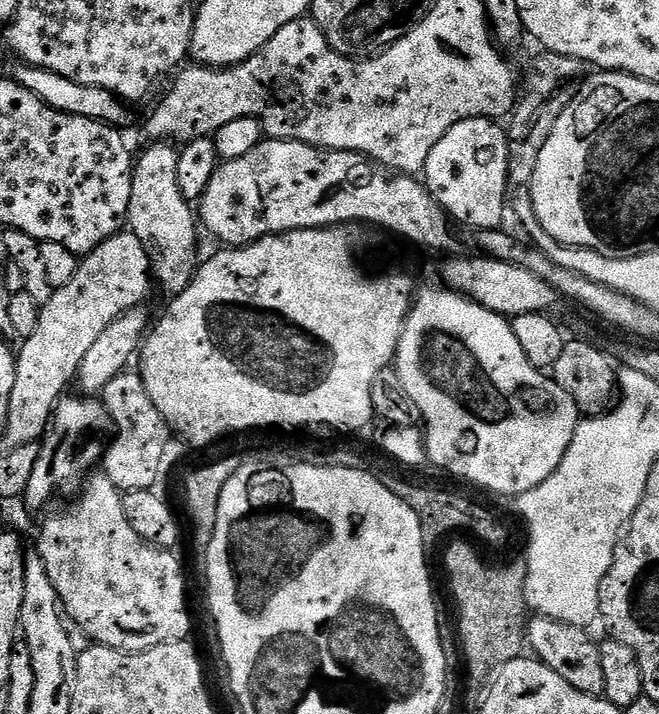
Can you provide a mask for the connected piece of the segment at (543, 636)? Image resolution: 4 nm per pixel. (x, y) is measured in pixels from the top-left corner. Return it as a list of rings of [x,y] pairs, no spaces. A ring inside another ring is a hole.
[[[533,615],[526,624],[526,640],[533,648],[535,655],[558,678],[566,678],[574,690],[587,696],[603,697],[606,690],[606,677],[602,671],[602,654],[600,644],[588,637],[589,633],[578,626],[570,626],[566,622],[558,622],[554,618]]]

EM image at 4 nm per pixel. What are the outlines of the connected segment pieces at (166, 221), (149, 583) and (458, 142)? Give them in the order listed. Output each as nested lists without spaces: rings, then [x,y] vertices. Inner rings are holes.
[[[152,142],[144,153],[139,153],[132,170],[130,210],[127,227],[142,242],[152,263],[152,276],[174,298],[190,286],[198,267],[196,260],[196,228],[198,216],[193,205],[182,198],[178,190],[179,151],[168,142]]]
[[[96,474],[85,483],[82,491],[75,497],[73,506],[69,512],[60,512],[57,516],[52,516],[40,528],[40,545],[38,551],[42,562],[46,562],[46,574],[50,574],[50,582],[54,582],[54,590],[58,590],[60,603],[63,611],[71,612],[75,622],[83,625],[86,634],[97,644],[104,644],[107,648],[117,648],[120,652],[145,652],[147,648],[156,648],[160,644],[172,644],[176,640],[188,640],[192,632],[192,620],[188,617],[188,608],[184,605],[184,576],[180,573],[180,564],[172,557],[172,554],[153,554],[149,551],[149,544],[130,527],[130,522],[126,522],[124,513],[124,498],[119,488],[114,486],[114,482],[108,476]],[[132,552],[144,552],[140,560]]]
[[[483,116],[470,118],[466,122],[458,122],[458,126],[446,130],[438,146],[430,150],[430,158],[426,158],[426,166],[422,173],[423,183],[429,194],[457,225],[465,224],[468,228],[476,228],[475,230],[501,227],[500,219],[504,216],[504,195],[510,192],[510,185],[508,182],[508,136],[499,128],[500,126],[497,121]]]

